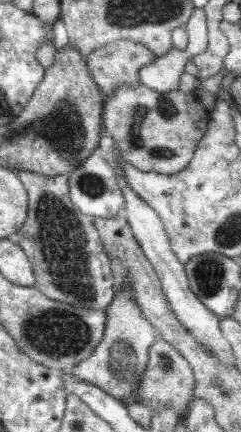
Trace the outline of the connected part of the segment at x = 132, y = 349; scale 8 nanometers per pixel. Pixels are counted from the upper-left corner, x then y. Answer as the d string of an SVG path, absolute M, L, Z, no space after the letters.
M123 287L116 292L107 306L107 322L101 342L93 349L91 356L78 362L69 371L70 374L98 386L116 399L131 398L133 402L138 402L136 388L147 368L149 349L158 335L154 326L147 322L135 304L129 287Z

